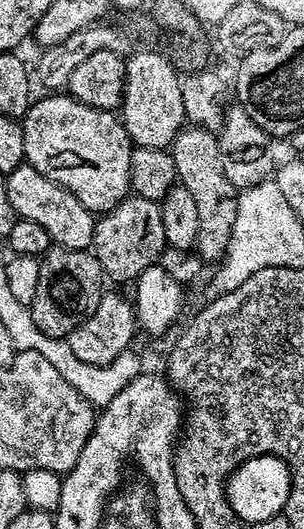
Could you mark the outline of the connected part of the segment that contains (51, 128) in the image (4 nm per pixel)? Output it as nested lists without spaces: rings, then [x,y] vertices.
[[[70,95],[43,96],[21,118],[26,164],[67,189],[92,214],[108,213],[131,193],[133,142],[126,127],[114,112],[94,109]]]

